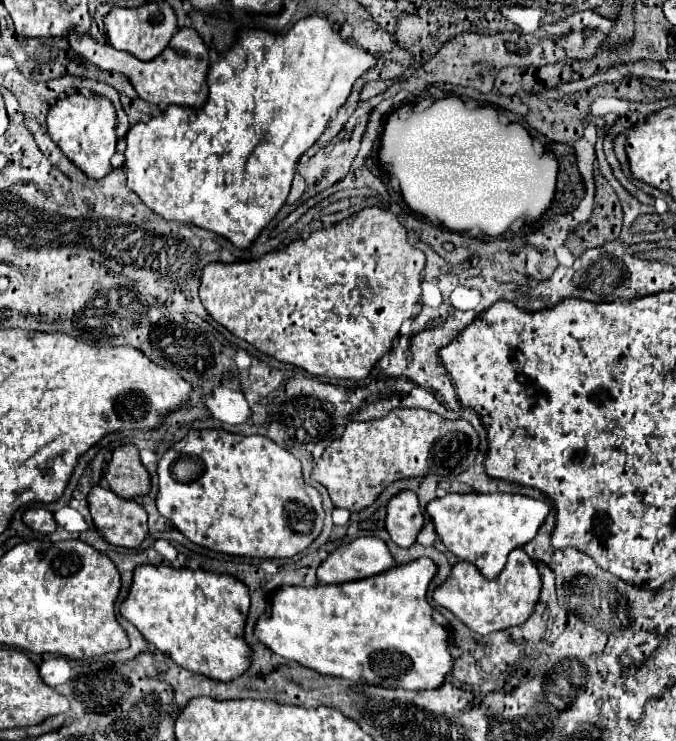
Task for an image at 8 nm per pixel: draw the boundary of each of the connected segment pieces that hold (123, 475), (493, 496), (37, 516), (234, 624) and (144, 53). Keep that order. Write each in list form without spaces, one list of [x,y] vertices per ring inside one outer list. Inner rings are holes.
[[[120,445],[114,449],[112,459],[104,469],[104,479],[108,481],[108,487],[124,499],[142,497],[150,491],[150,475],[140,463],[134,445]]]
[[[448,493],[426,505],[426,511],[436,527],[438,537],[458,559],[470,561],[486,579],[494,579],[506,565],[512,549],[534,539],[538,527],[544,523],[550,507],[540,499],[510,493]]]
[[[32,507],[28,511],[24,511],[24,523],[40,533],[52,533],[56,529],[56,521],[52,517],[52,513],[44,507]]]
[[[138,565],[128,597],[120,605],[120,615],[128,619],[150,645],[180,667],[216,681],[232,681],[240,677],[250,663],[250,651],[242,633],[248,607],[248,587],[234,575],[186,567],[174,569],[168,565]]]
[[[148,1],[140,7],[112,7],[110,13],[104,17],[104,25],[108,43],[118,51],[132,53],[140,61],[156,59],[166,49],[172,35],[178,31],[176,13],[164,1]]]

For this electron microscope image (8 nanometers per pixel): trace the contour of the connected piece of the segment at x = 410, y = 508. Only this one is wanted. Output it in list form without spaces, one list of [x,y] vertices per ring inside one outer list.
[[[414,491],[396,493],[386,505],[386,531],[398,547],[408,547],[416,541],[424,523],[418,497]]]

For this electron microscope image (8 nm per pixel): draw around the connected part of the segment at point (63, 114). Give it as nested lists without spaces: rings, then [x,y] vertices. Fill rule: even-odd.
[[[82,93],[58,99],[46,119],[48,135],[64,155],[88,177],[102,179],[112,171],[110,157],[116,153],[116,113],[112,101],[102,95],[84,97]]]

